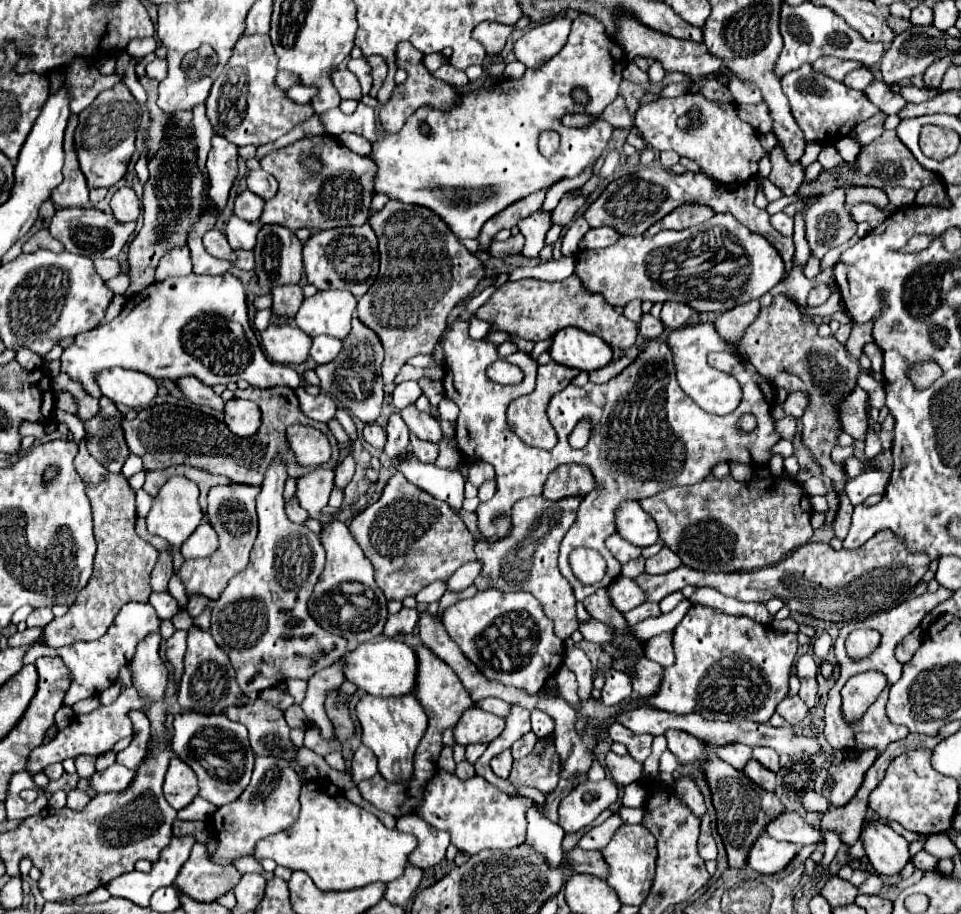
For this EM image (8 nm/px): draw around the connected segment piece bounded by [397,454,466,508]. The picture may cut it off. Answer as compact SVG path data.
M401 454L397 458L397 470L421 490L445 500L453 508L461 508L466 479L458 468L452 471L435 468L429 464L421 464L415 454Z

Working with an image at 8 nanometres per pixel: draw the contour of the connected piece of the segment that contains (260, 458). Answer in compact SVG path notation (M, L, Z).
M249 386L245 390L237 390L237 396L257 402L257 406L261 408L263 424L253 438L237 438L231 432L205 428L205 414L199 410L175 406L175 404L159 404L159 406L139 410L135 420L123 420L127 446L133 454L143 458L147 470L169 468L173 464L189 464L207 470L211 474L225 474L235 484L261 486L265 466L277 456L277 452L289 448L285 446L285 428L293 424L319 428L321 424L301 414L297 396L287 386L273 386L273 388Z

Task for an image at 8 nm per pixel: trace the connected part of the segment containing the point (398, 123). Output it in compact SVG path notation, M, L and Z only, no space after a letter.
M401 42L401 46L397 46L397 58L395 58L395 62L397 62L399 68L403 68L403 70L407 72L407 80L393 90L391 98L387 100L387 104L385 104L385 106L381 108L381 112L379 112L381 126L383 126L385 132L399 132L399 130L403 128L405 120L407 120L417 108L421 108L421 106L425 106L425 104L429 104L429 106L439 106L439 108L445 110L445 106L449 108L451 102L457 98L457 90L455 90L453 86L449 86L449 84L433 78L433 76L425 70L425 66L423 66L423 54L421 54L419 50L415 50L409 42Z

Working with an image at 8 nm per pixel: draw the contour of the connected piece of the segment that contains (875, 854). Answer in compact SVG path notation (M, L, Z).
M871 820L871 824L861 832L861 838L867 858L877 874L895 876L911 860L909 842L885 824Z

